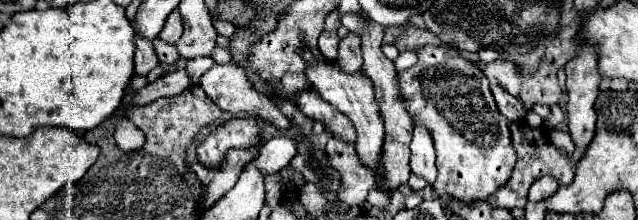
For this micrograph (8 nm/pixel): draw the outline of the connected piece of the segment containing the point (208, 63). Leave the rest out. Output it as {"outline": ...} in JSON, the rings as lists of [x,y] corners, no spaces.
{"outline":[[[195,57],[195,59],[189,59],[187,61],[187,75],[189,75],[189,79],[193,81],[193,83],[197,83],[199,79],[201,79],[201,75],[207,71],[207,69],[211,69],[215,65],[215,61],[211,59],[211,57]]]}

